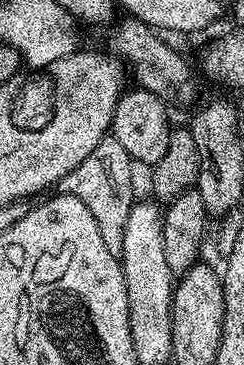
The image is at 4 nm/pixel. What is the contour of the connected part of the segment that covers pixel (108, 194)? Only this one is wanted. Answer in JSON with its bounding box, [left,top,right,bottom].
[57,136,133,256]

